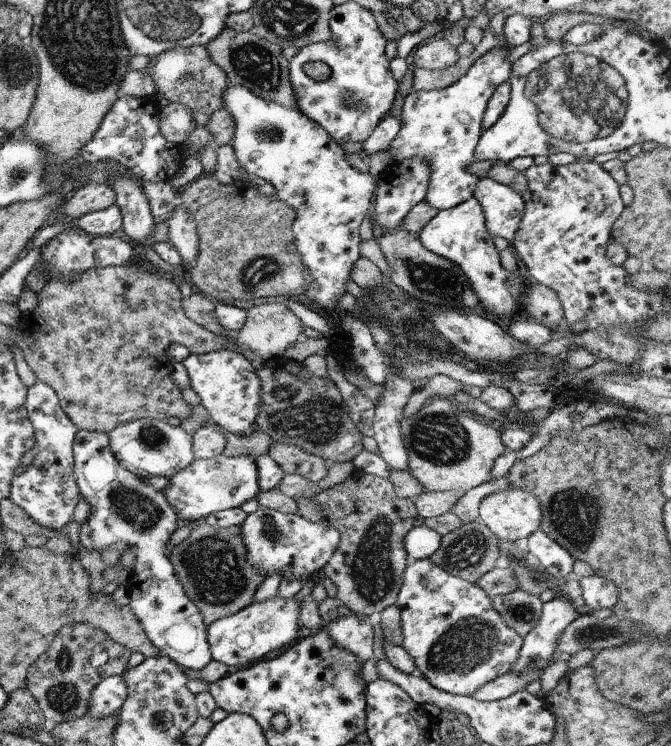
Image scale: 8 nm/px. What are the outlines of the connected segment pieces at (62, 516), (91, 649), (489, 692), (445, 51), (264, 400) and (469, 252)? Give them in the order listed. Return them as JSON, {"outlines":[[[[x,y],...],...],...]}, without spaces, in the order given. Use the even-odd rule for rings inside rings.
{"outlines":[[[[35,381],[27,387],[25,410],[33,428],[35,454],[25,470],[11,480],[8,499],[19,506],[35,524],[60,531],[67,522],[73,507],[79,502],[79,490],[73,478],[72,446],[77,426],[67,418],[53,389]]],[[[88,624],[63,626],[52,638],[47,650],[31,662],[26,670],[25,689],[39,705],[45,725],[55,725],[87,715],[93,688],[103,678],[121,675],[130,653],[102,630]]],[[[549,662],[541,670],[531,670],[527,674],[513,674],[513,672],[509,671],[504,675],[498,676],[495,680],[487,682],[485,686],[477,688],[473,694],[470,694],[470,697],[475,698],[477,701],[495,701],[511,696],[511,694],[523,690],[529,682],[540,680],[539,676],[548,665]]],[[[438,36],[414,48],[412,64],[420,69],[444,69],[455,64],[457,59],[455,47]]],[[[283,356],[265,361],[261,368],[254,371],[261,383],[258,416],[254,423],[256,430],[267,434],[272,442],[295,445],[303,452],[318,456],[324,461],[347,462],[361,452],[362,434],[351,422],[347,405],[343,402],[336,384],[329,377],[313,376],[301,363],[286,360]]],[[[475,197],[465,200],[450,209],[437,211],[437,214],[417,233],[420,243],[429,251],[456,264],[463,276],[467,278],[471,290],[479,300],[481,313],[491,316],[510,317],[520,311],[520,303],[527,285],[525,278],[518,274],[508,273],[499,264],[499,256],[491,241],[492,236],[485,228],[483,210]]]]}

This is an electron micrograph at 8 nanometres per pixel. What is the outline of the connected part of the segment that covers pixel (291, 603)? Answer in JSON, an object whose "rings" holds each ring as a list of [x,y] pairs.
{"rings":[[[269,598],[242,608],[233,616],[211,622],[206,628],[207,646],[211,658],[225,664],[229,669],[245,668],[258,660],[283,651],[302,634],[299,618],[299,601],[293,598]]]}

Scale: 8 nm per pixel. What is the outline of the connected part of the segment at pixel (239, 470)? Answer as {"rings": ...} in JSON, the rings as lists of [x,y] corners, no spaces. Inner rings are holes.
{"rings":[[[224,456],[191,460],[183,470],[169,478],[169,484],[161,490],[167,504],[175,510],[177,518],[186,524],[196,525],[212,512],[240,507],[243,502],[255,499],[260,488],[257,469],[252,456]]]}

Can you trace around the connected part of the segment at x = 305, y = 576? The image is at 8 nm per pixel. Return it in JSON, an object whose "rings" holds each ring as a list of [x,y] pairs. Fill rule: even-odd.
{"rings":[[[263,507],[246,515],[240,529],[247,564],[257,568],[264,577],[275,572],[279,574],[279,580],[316,581],[321,578],[323,566],[329,562],[340,539],[338,530],[323,520],[309,522],[295,513],[281,514]]]}

